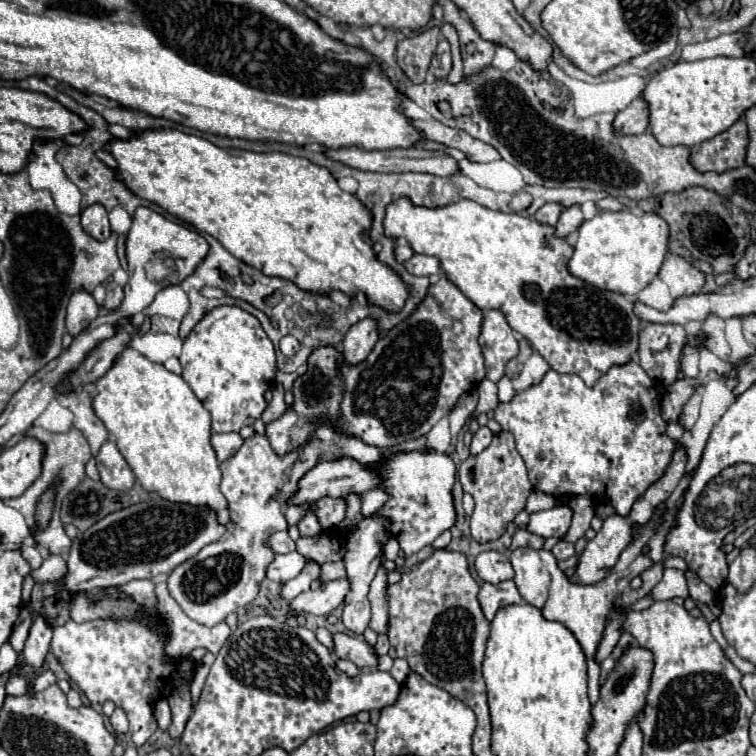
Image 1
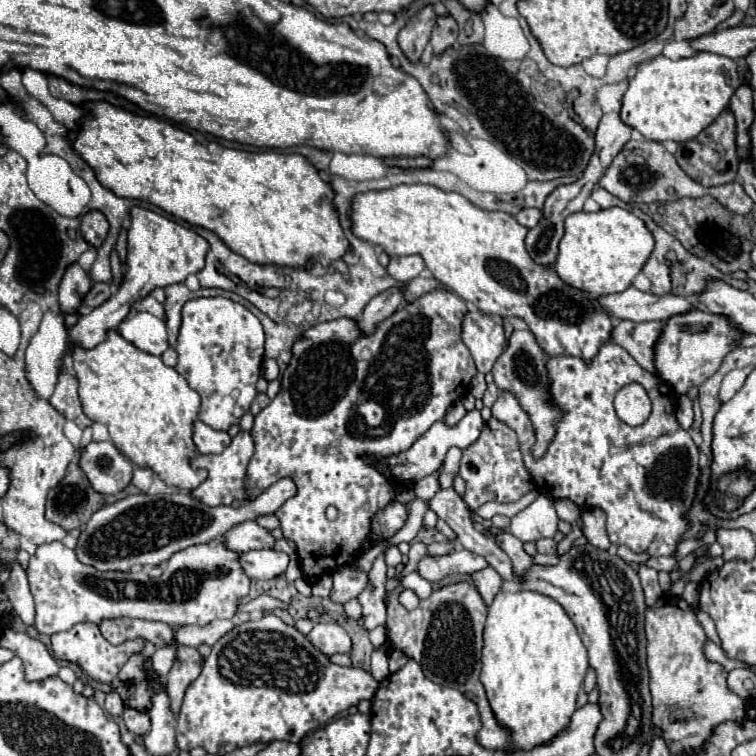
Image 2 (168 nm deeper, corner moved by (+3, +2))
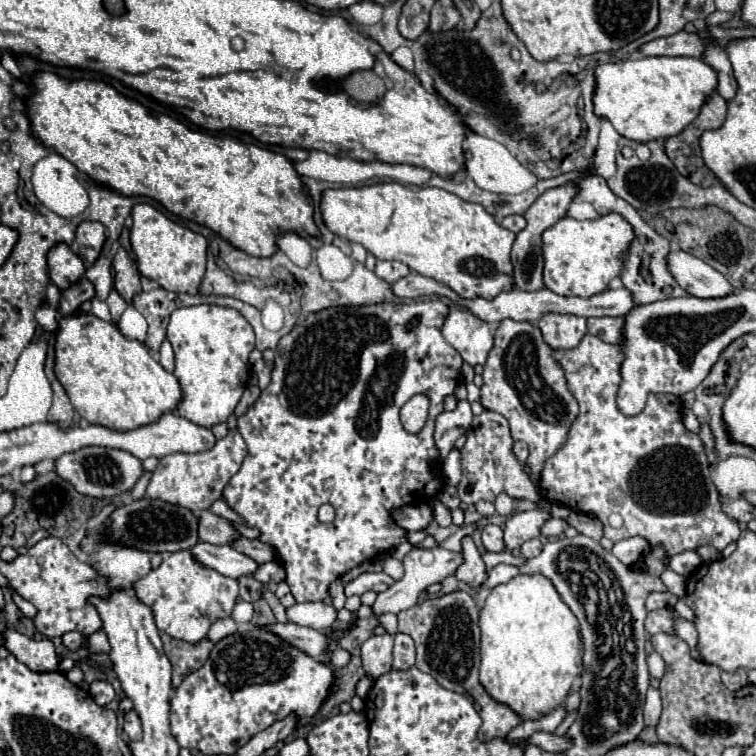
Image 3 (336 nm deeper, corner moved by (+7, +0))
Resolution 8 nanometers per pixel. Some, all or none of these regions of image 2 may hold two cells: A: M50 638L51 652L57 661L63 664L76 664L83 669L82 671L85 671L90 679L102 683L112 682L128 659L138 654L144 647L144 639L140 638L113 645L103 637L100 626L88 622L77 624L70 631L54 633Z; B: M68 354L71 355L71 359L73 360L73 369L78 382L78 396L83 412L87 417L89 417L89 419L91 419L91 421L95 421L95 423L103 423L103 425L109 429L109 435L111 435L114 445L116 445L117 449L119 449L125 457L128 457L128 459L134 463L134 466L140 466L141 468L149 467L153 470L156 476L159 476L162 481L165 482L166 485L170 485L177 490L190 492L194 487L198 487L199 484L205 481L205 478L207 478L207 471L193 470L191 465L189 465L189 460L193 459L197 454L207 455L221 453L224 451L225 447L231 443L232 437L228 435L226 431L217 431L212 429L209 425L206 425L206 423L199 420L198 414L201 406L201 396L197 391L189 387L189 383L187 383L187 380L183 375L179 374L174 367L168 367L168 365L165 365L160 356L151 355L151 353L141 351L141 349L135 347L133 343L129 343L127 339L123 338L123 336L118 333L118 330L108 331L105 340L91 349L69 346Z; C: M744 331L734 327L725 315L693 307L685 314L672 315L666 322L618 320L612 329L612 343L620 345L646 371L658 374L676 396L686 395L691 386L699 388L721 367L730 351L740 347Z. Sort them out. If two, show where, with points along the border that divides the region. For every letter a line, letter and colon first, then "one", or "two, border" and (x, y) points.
A: one
B: two, border (198, 418), (192, 423), (191, 434), (194, 448), (198, 453)
C: two, border (664, 322), (652, 346), (652, 362), (656, 373)

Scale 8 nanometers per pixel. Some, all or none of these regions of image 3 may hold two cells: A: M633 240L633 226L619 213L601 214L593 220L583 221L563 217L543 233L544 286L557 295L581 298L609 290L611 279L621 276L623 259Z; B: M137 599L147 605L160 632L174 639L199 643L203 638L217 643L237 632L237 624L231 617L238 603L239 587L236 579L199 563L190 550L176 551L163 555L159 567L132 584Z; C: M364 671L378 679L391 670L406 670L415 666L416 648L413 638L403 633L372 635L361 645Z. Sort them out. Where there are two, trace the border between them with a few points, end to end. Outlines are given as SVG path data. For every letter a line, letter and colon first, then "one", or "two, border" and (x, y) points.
A: one
B: two, border (230, 617), (217, 618), (207, 629), (206, 637)
C: two, border (394, 635), (391, 651), (392, 669)

